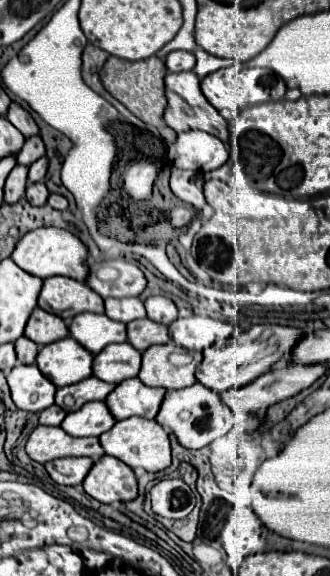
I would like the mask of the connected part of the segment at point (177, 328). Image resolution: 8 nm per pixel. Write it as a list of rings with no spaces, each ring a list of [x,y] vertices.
[[[204,316],[178,318],[174,324],[170,324],[170,330],[172,330],[172,342],[192,352],[202,352],[204,348],[212,346],[216,340],[236,334],[234,324]]]

